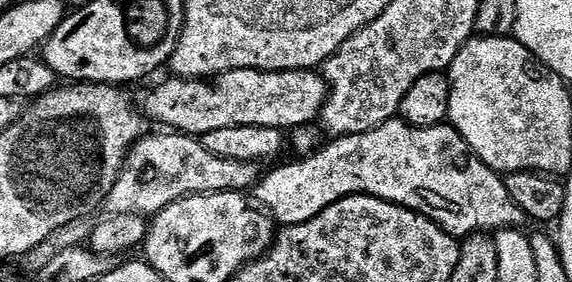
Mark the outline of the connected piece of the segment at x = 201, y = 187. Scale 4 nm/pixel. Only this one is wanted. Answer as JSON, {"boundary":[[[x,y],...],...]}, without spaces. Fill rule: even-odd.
{"boundary":[[[178,132],[148,133],[136,142],[119,173],[113,192],[109,192],[105,203],[108,215],[138,214],[154,216],[169,204],[190,194],[229,194],[247,192],[261,177],[261,166],[257,162],[225,160],[225,156],[213,156],[198,137]]]}

